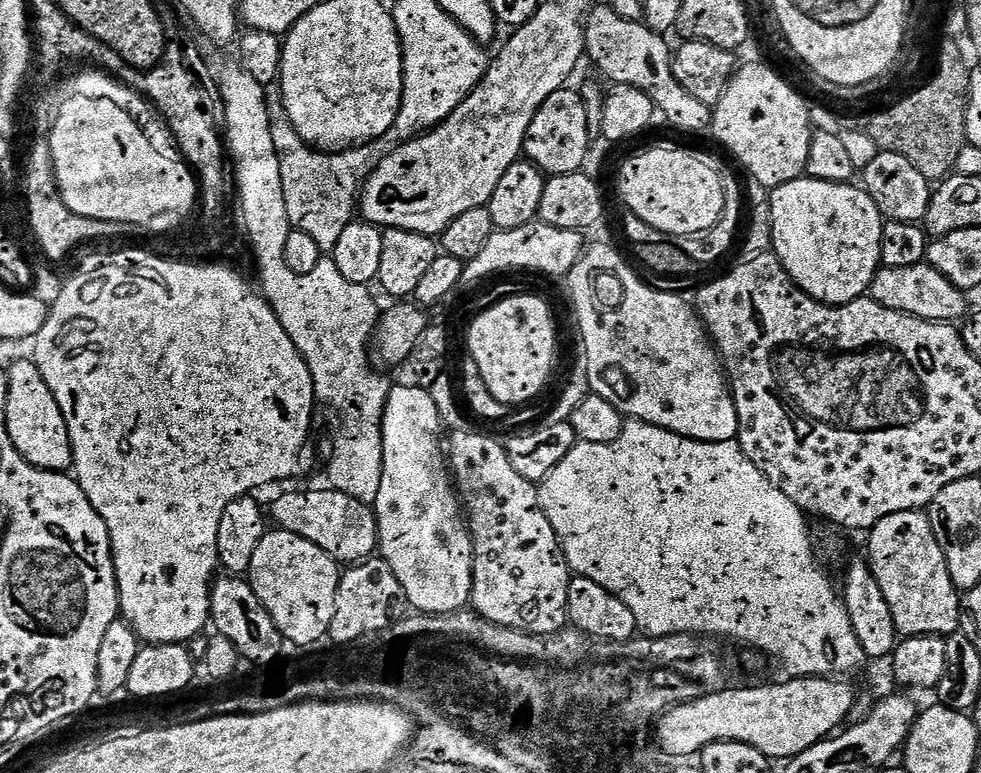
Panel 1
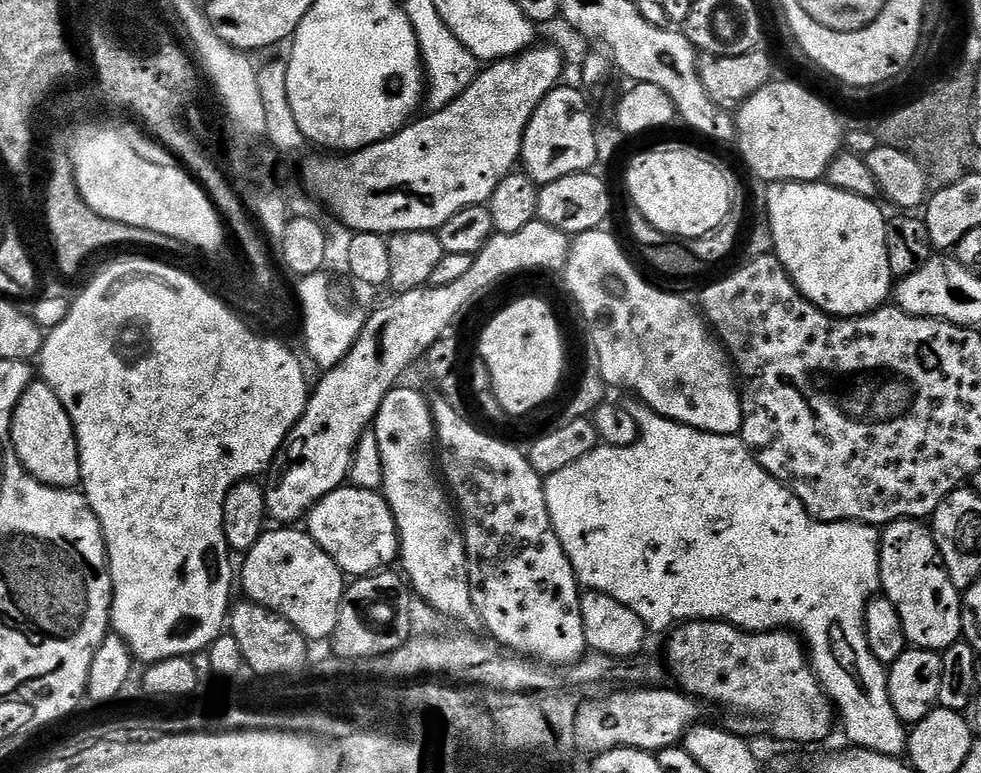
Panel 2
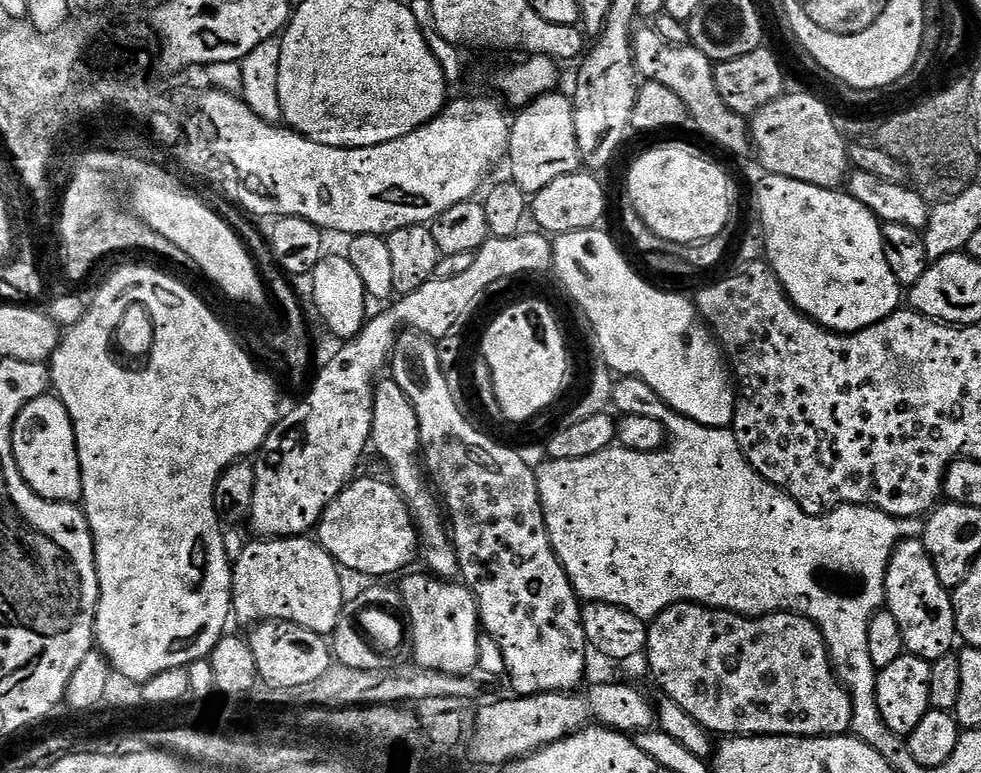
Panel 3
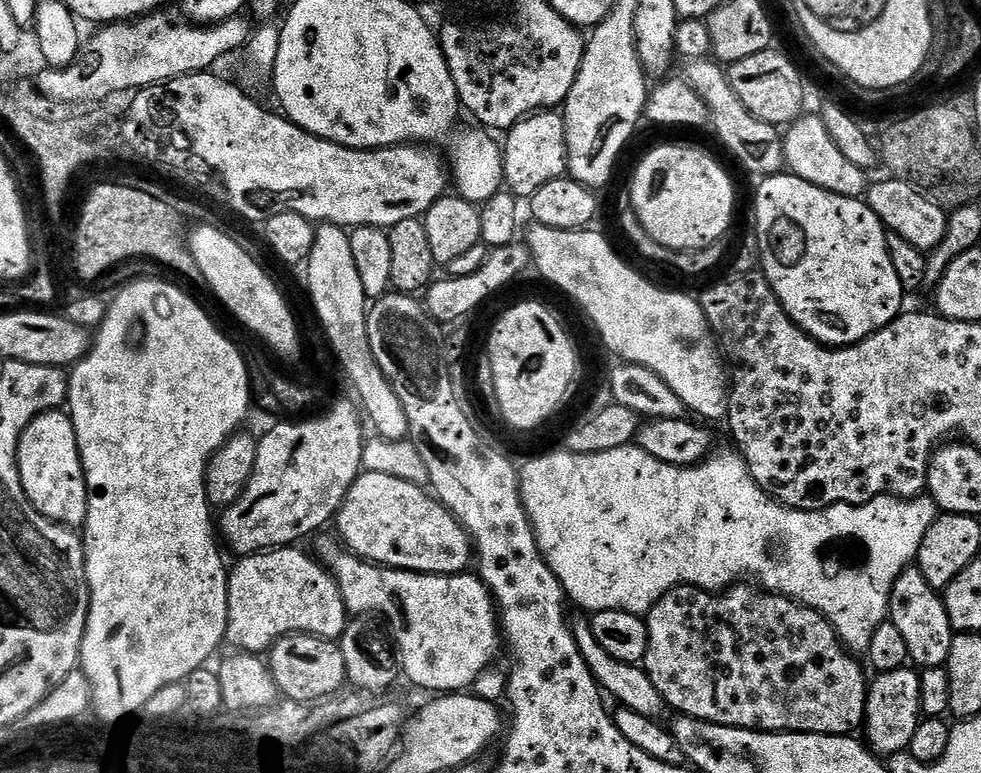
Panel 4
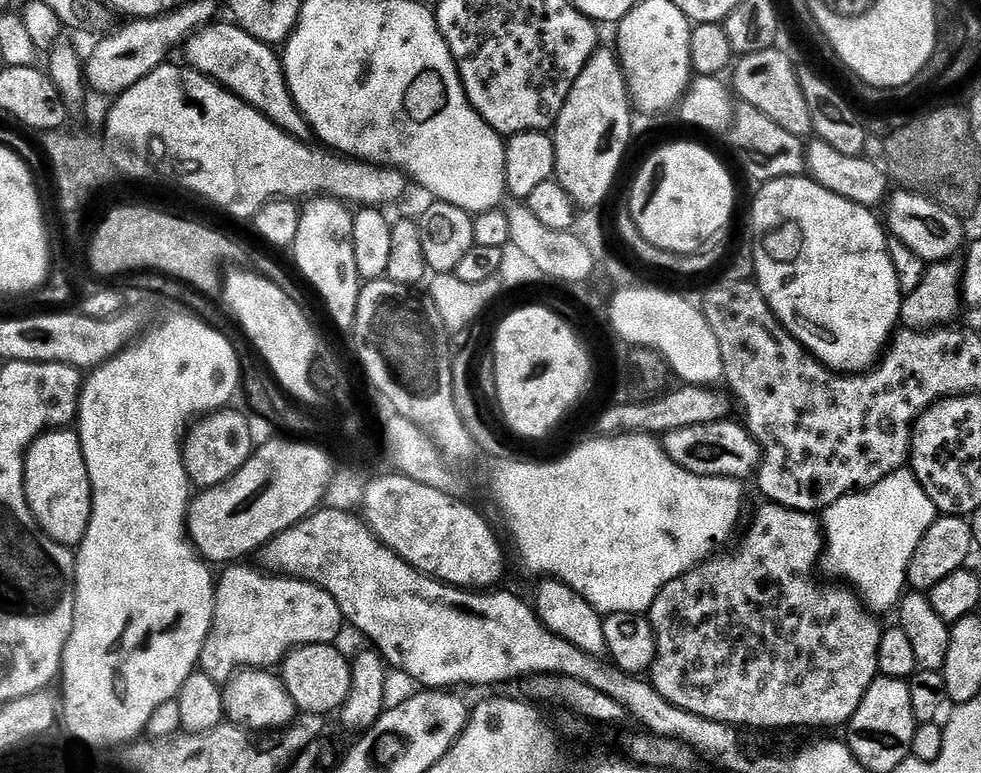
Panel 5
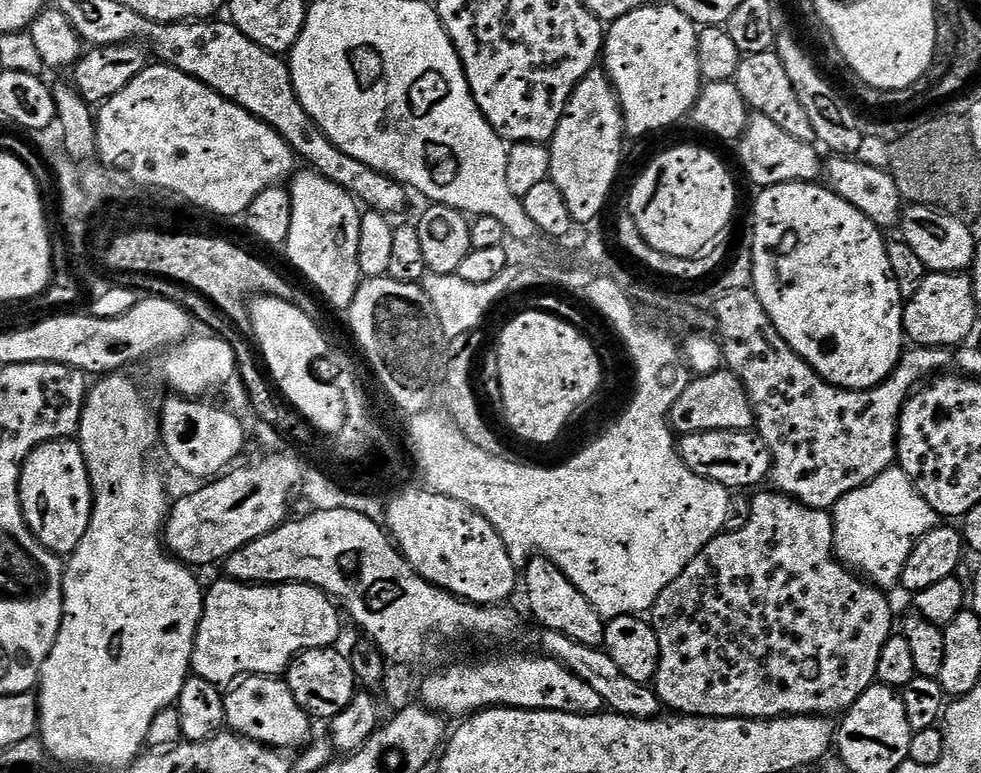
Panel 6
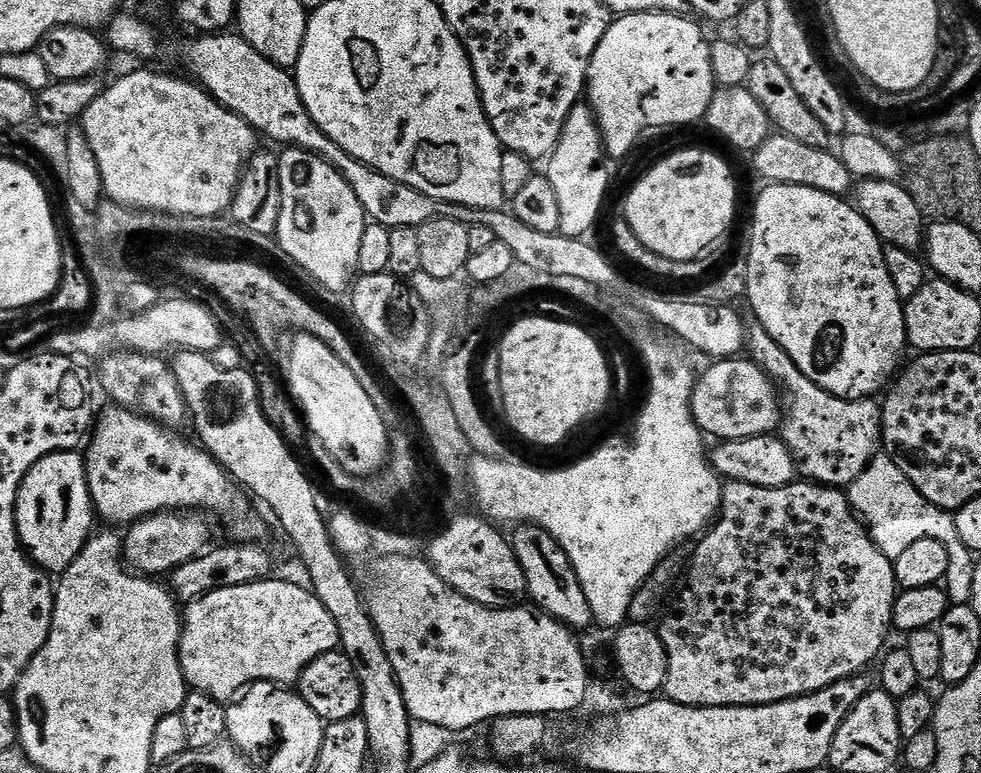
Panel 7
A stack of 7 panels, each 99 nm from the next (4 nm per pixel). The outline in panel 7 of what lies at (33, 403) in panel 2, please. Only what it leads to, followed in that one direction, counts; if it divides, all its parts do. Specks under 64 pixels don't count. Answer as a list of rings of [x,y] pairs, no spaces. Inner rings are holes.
[[[76,450],[50,454],[25,474],[16,495],[20,545],[31,556],[32,563],[49,574],[65,572],[94,532],[94,509],[84,462],[85,457]]]

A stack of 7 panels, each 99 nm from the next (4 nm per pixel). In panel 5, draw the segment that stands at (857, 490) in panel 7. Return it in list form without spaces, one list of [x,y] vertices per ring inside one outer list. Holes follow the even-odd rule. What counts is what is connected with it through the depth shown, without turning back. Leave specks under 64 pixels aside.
[[[910,470],[890,474],[873,488],[866,488],[824,509],[822,533],[824,549],[819,571],[832,580],[845,580],[869,613],[888,612],[897,607],[906,591],[910,558],[922,542],[922,534],[938,519],[930,494],[922,490]]]

